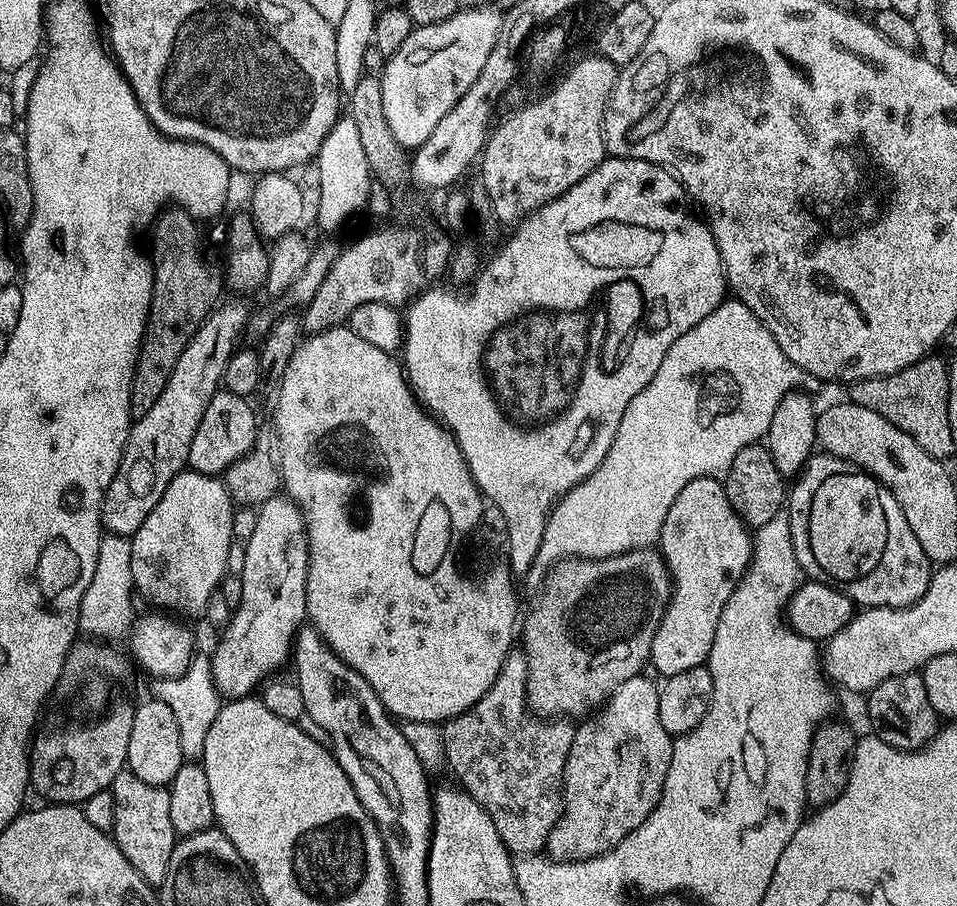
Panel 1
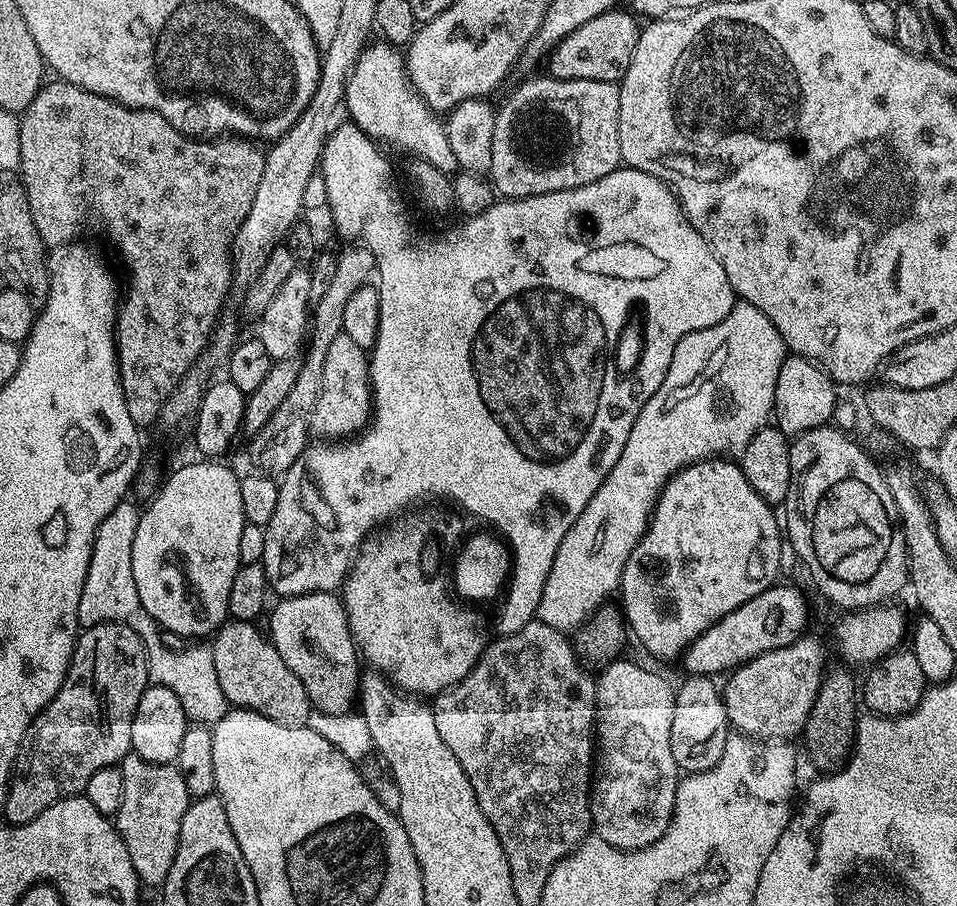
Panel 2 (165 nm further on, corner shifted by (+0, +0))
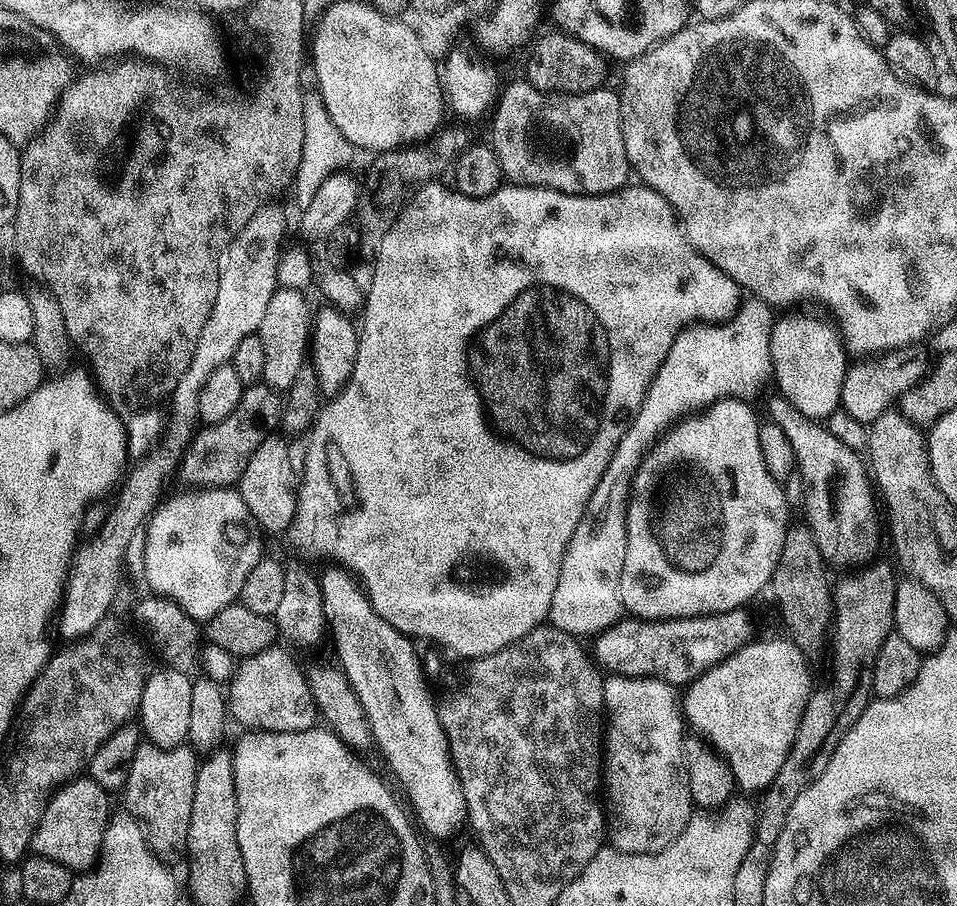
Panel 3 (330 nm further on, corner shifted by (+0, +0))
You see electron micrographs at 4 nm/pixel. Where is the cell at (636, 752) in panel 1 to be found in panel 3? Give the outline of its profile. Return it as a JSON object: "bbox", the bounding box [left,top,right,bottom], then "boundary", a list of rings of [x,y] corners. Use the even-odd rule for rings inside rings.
{"bbox":[602,675,694,856],"boundary":[[[609,675],[604,681],[606,731],[602,741],[602,792],[606,797],[606,836],[611,847],[627,856],[653,856],[682,834],[694,805],[684,765],[686,720],[677,689],[655,676]]]}

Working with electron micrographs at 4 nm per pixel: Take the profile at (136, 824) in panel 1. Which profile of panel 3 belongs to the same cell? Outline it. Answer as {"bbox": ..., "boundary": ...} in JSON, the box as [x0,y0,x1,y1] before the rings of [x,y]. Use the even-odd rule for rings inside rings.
{"bbox":[122,742,198,866],"boundary":[[[141,742],[134,754],[134,762],[130,762],[130,774],[122,789],[123,807],[144,827],[144,837],[153,854],[169,866],[175,865],[175,860],[188,851],[197,767],[198,756],[191,747],[159,748]]]}

